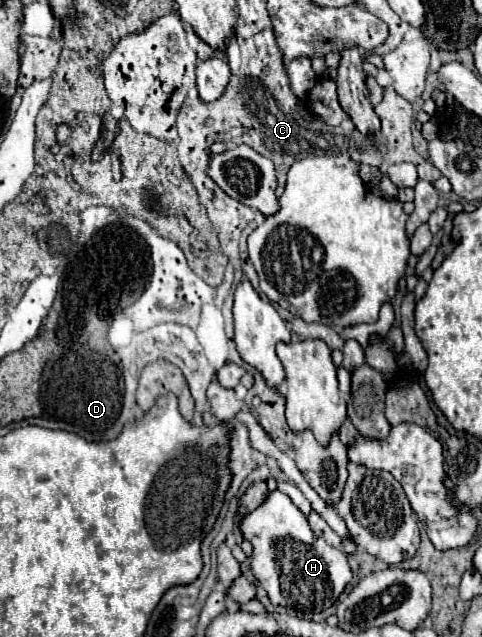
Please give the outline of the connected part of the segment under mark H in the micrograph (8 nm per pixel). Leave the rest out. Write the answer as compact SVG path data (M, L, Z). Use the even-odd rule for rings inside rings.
M280 490L270 492L268 500L250 512L240 528L244 538L254 546L252 572L266 588L272 604L288 606L304 614L322 612L338 600L352 580L346 554L326 544L324 538L318 538L310 530L306 516Z

